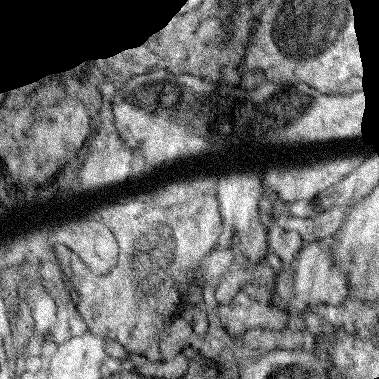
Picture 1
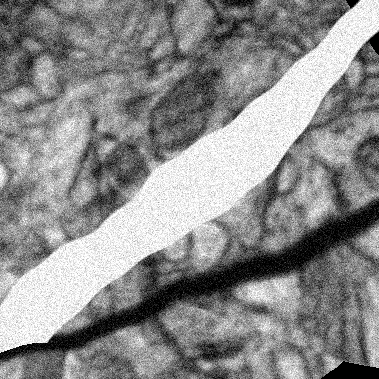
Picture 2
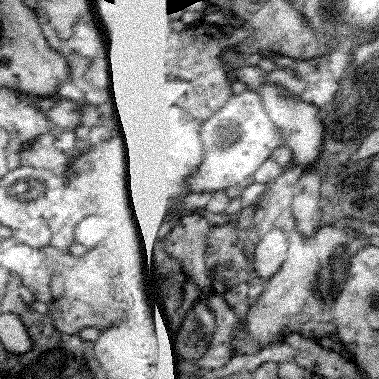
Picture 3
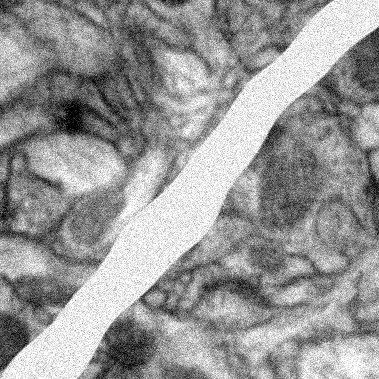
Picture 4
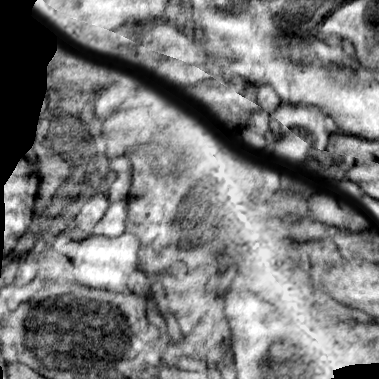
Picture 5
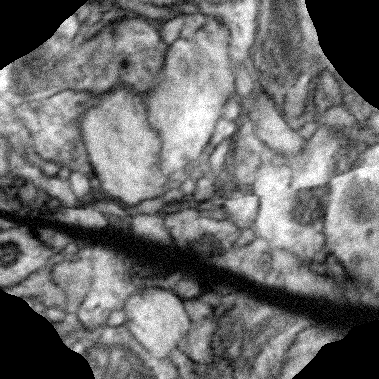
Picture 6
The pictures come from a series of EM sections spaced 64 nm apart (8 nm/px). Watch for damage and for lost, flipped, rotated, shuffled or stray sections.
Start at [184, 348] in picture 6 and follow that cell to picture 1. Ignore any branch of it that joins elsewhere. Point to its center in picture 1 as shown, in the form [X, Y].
[43, 312]

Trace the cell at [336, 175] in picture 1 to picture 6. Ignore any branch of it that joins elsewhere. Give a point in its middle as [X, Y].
[122, 155]

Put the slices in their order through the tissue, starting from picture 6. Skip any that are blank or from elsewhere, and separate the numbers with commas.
6, 3, 2, 5, 4, 1

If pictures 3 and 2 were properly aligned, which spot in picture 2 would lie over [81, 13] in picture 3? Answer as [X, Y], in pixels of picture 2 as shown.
[370, 313]

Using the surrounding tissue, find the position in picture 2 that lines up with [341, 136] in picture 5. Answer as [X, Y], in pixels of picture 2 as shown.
[162, 320]

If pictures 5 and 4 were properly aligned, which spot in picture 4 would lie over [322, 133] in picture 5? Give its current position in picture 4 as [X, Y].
[63, 238]

